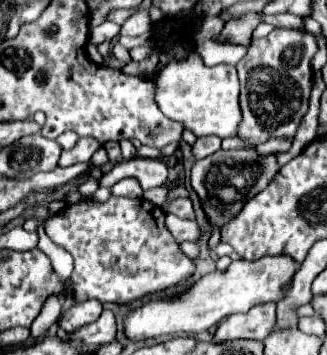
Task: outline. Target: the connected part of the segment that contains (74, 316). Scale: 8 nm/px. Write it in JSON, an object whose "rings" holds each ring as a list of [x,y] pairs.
{"rings":[[[85,300],[85,302],[77,302],[73,304],[69,310],[65,310],[59,316],[59,328],[63,328],[65,332],[75,332],[81,326],[87,326],[91,322],[95,322],[101,316],[101,302],[97,300]]]}

